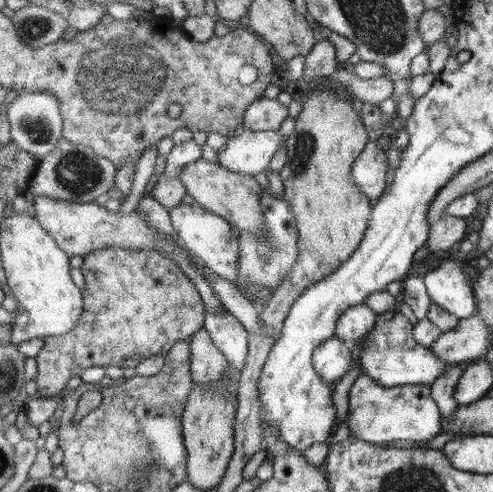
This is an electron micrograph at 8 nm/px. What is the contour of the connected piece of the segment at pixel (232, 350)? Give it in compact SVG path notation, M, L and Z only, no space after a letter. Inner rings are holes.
M205 312L205 316L203 329L208 332L214 346L224 354L234 373L242 373L249 354L248 332L229 312L219 312L218 315Z

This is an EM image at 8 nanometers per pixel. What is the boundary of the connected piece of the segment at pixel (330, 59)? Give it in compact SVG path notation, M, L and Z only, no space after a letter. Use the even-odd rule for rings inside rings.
M320 39L314 44L311 54L304 58L304 80L329 77L341 66L336 58L336 48L327 39Z

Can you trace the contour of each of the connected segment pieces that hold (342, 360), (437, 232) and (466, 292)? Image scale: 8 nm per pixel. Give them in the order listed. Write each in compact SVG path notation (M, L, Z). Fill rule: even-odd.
M328 338L317 346L313 355L313 368L328 384L340 380L352 368L352 348L338 338Z
M444 214L431 224L425 246L428 246L430 253L448 250L456 242L465 240L469 230L465 218Z
M446 260L427 272L424 284L431 302L456 316L459 320L477 312L477 299L467 272L466 260Z

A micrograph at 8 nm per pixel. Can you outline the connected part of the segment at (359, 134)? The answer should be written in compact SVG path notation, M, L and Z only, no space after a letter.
M330 88L310 89L309 92L302 92L300 95L302 110L294 119L294 134L290 134L286 142L286 164L279 172L284 185L284 200L288 202L297 224L298 257L296 257L294 266L288 271L286 278L274 290L268 305L261 311L261 320L267 326L267 334L281 333L291 305L304 293L308 285L332 274L340 264L350 258L350 254L358 248L368 228L370 217L372 217L370 199L350 177L352 163L360 156L360 152L369 142L366 127L358 113L357 104L350 97L341 92L332 91Z

